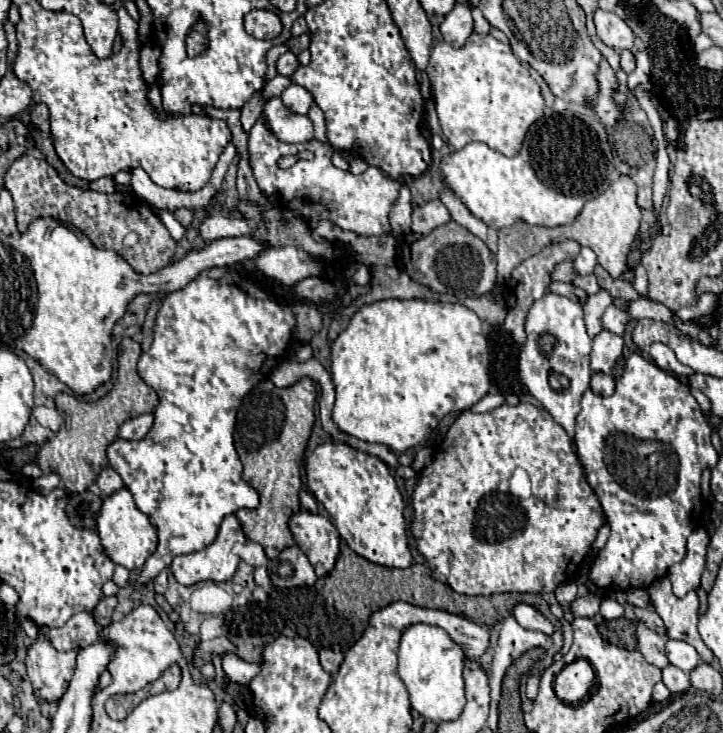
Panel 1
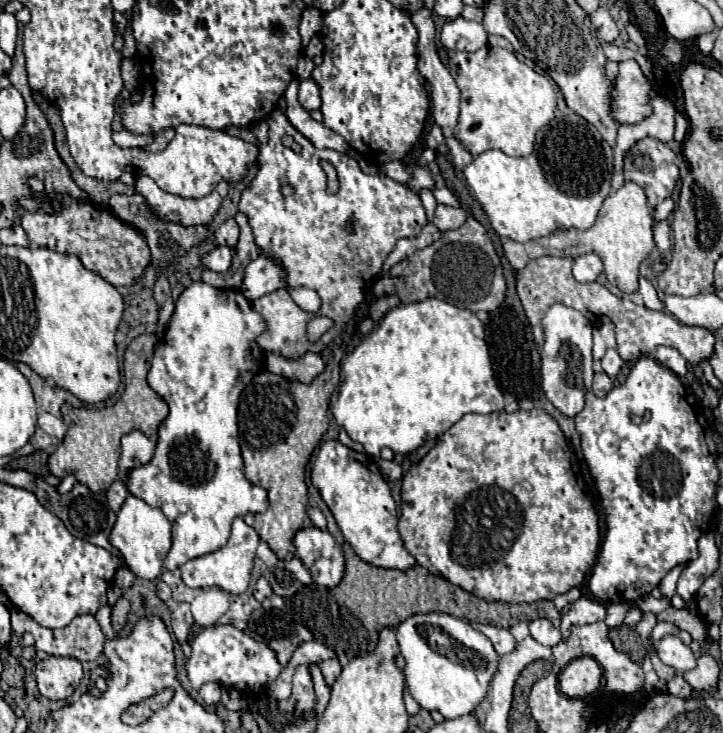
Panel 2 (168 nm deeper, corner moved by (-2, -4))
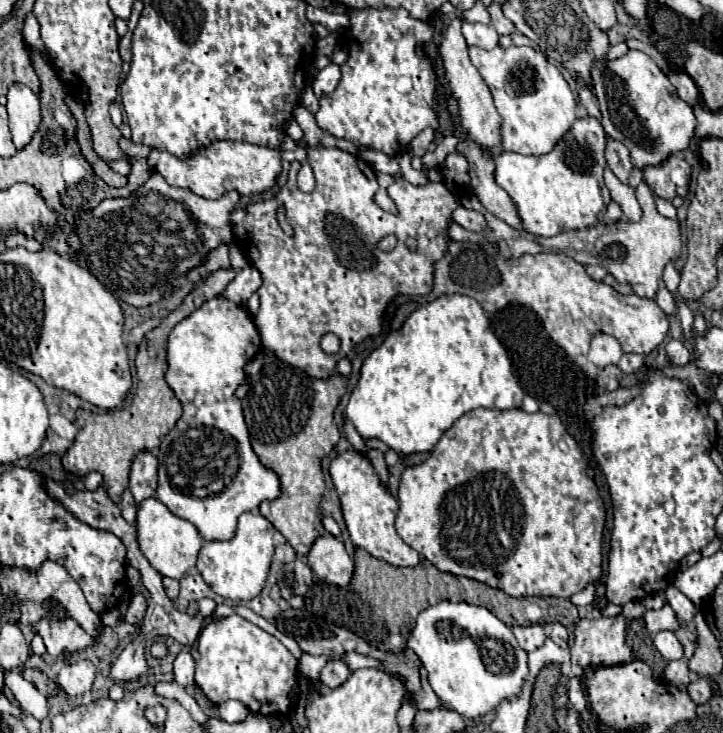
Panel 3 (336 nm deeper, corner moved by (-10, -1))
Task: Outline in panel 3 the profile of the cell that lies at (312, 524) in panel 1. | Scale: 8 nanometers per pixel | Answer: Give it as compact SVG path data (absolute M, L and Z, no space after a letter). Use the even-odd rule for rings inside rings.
M328 533L314 541L306 559L312 573L328 585L344 587L352 579L354 571L352 557L346 553L344 543Z

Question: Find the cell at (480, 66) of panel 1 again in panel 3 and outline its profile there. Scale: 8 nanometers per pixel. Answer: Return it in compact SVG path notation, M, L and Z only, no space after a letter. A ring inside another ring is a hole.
M498 45L490 51L470 47L470 59L490 87L502 117L502 149L520 155L550 153L556 141L560 141L576 121L576 99L560 69L550 63L542 51L516 45L508 49Z

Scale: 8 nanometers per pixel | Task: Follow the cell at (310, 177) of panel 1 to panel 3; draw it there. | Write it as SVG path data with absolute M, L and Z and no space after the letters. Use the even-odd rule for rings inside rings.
M308 147L308 163L316 179L316 187L312 193L304 193L298 189L296 175L300 171L300 163L294 161L290 165L288 183L278 193L278 197L262 203L250 203L246 211L244 207L232 211L232 231L236 237L234 243L262 275L262 285L258 289L260 309L254 317L254 323L262 337L262 345L270 349L278 359L304 369L310 377L326 379L336 371L336 363L346 357L356 343L382 333L382 313L394 297L428 295L432 291L432 269L436 261L440 261L440 257L448 253L450 237L446 231L452 223L452 211L460 207L460 201L450 191L446 191L442 183L410 185L406 179L398 179L388 187L388 195L396 203L398 213L386 213L374 203L374 195L380 185L376 181L374 169L364 159L340 149ZM280 207L284 209L286 221L292 227L292 235L288 235L278 223L276 211ZM386 235L398 237L398 245L390 253L378 249L378 241ZM408 237L416 239L416 251L410 251L406 247ZM324 333L336 333L340 337L342 347L338 355L326 355L320 349L320 337Z

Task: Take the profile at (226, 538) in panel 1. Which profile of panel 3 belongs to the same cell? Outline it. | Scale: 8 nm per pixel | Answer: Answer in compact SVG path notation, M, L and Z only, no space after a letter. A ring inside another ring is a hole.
M244 513L238 519L236 535L228 541L208 541L200 549L196 567L214 593L232 601L248 601L260 595L274 555L274 525L260 513Z

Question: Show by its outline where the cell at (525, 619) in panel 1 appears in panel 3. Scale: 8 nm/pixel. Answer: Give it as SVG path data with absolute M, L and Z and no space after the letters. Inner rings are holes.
M554 623L554 625L552 625L550 639L552 639L556 645L560 645L560 647L568 647L568 643L570 643L566 627L564 627L564 625L560 625L560 623Z

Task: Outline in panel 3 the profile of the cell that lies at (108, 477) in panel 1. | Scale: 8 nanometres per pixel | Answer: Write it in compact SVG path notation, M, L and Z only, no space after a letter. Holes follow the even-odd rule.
M126 489L124 495L122 495L122 501L120 501L120 511L122 511L122 517L124 517L130 525L136 523L136 509L138 509L138 505L136 505L130 489Z

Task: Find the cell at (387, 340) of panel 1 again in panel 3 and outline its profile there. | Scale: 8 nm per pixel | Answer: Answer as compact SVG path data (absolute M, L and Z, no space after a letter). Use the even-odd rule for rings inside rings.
M442 295L416 309L402 329L390 333L384 343L368 355L360 369L358 387L350 395L346 417L364 439L376 437L396 453L412 455L432 451L440 435L464 413L478 407L518 409L522 407L522 397L524 391L514 377L508 351L492 333L480 303L466 295Z

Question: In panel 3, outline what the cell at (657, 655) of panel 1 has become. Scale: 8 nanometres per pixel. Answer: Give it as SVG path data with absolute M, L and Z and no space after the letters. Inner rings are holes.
M670 661L668 667L666 667L666 671L664 671L664 679L666 679L670 685L678 687L680 691L686 691L686 689L688 689L690 677L692 677L692 675L690 675L690 671L688 671L688 665L682 663L682 661Z

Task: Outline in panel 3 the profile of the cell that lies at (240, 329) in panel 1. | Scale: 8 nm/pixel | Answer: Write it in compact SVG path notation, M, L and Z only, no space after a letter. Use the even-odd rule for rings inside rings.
M210 299L200 309L196 309L190 317L180 321L170 337L168 337L168 371L166 381L180 399L184 407L184 415L176 423L176 427L162 439L158 449L158 489L156 497L176 515L200 531L206 541L216 539L232 539L236 533L238 515L246 511L258 509L258 505L266 499L276 499L280 489L278 475L264 467L256 453L252 451L248 439L248 427L244 423L242 405L236 399L234 391L238 385L246 381L242 367L262 349L262 341L252 317L244 311L244 307L228 301L228 299Z

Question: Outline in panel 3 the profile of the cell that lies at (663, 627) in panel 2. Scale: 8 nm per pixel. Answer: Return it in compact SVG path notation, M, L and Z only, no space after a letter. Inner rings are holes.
M680 627L680 629L676 631L676 637L678 637L678 641L680 641L682 647L684 647L684 657L690 659L692 653L694 653L694 649L696 649L696 635L694 635L688 627Z

